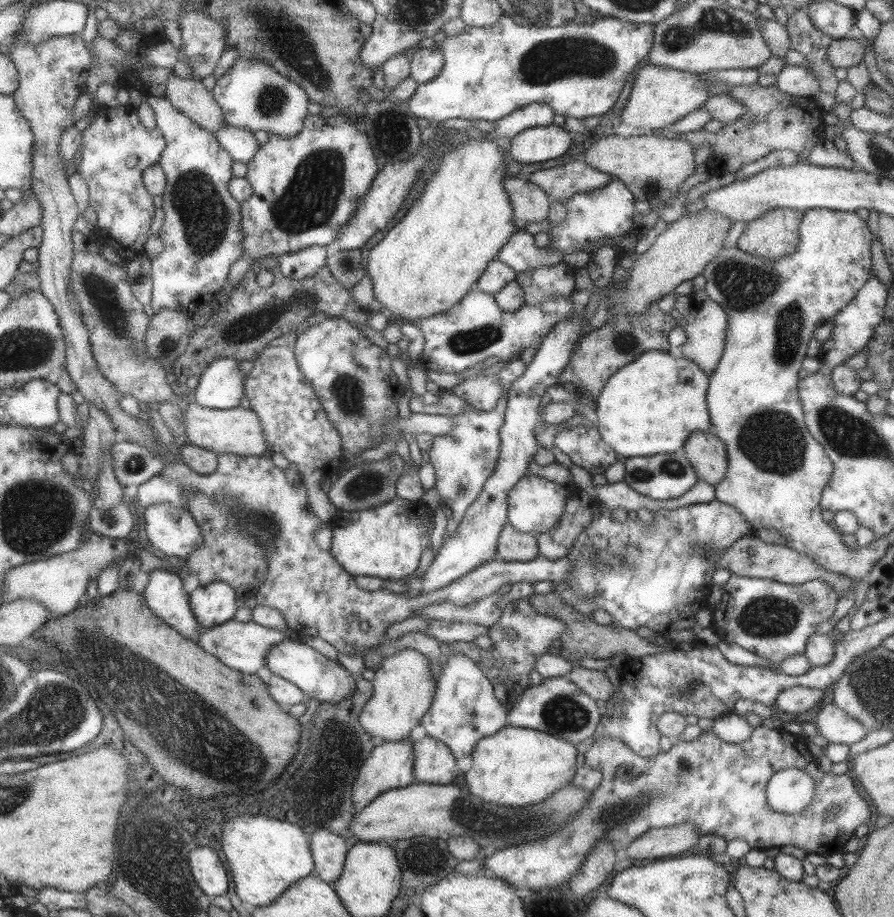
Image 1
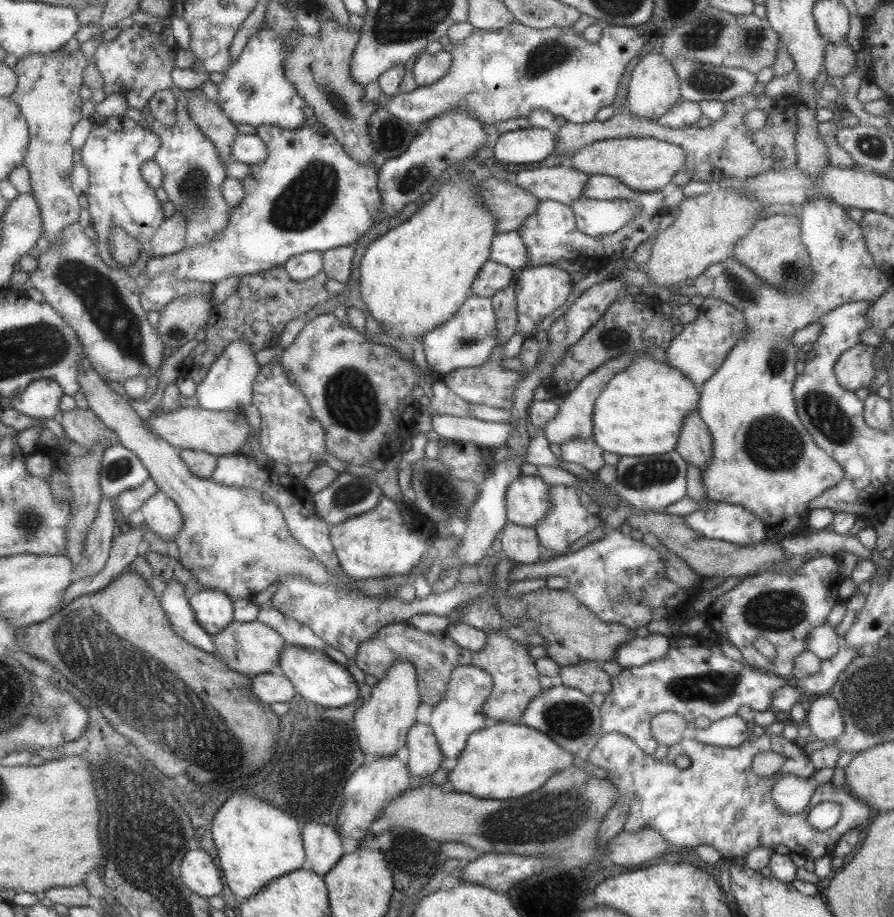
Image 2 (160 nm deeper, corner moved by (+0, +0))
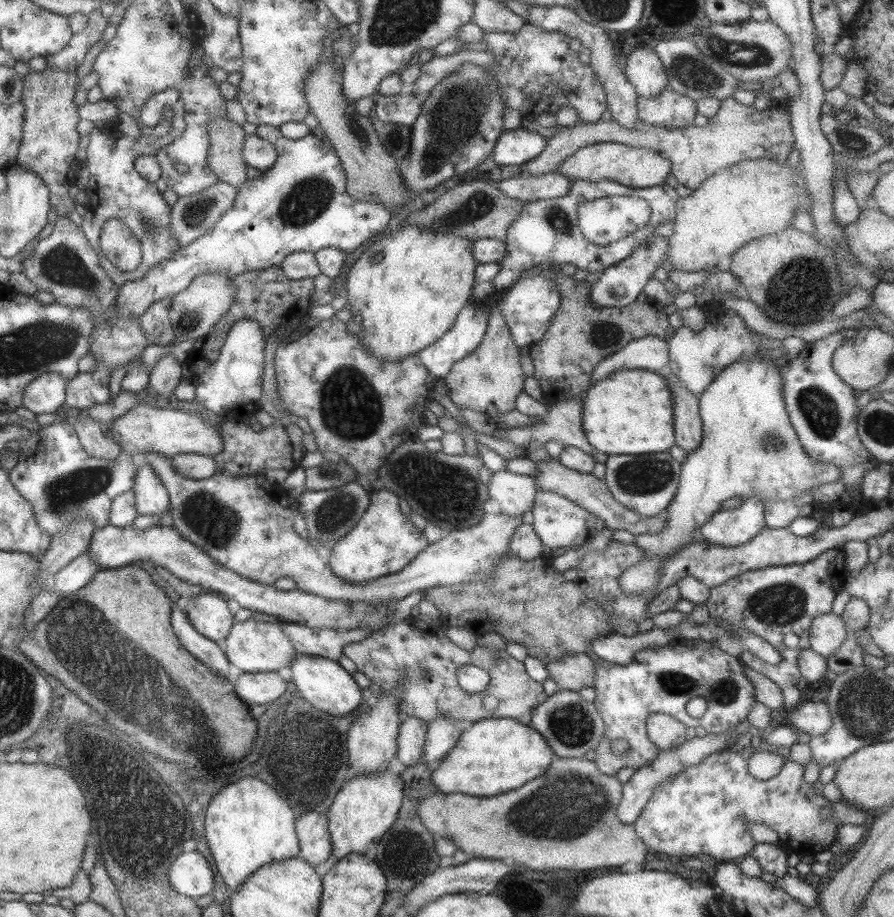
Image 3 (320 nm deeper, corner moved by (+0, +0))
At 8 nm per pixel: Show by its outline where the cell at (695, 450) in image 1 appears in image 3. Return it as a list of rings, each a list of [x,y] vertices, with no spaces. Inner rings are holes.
[[[661,370],[661,375],[666,380],[670,397],[673,398],[674,444],[686,453],[691,452],[697,448],[703,436],[697,396],[693,396],[668,370]]]

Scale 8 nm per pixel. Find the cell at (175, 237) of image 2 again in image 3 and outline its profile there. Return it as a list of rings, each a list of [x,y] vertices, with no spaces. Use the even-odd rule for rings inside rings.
[[[217,181],[205,190],[177,198],[170,208],[170,229],[182,247],[205,234],[219,217],[234,206],[237,189]]]

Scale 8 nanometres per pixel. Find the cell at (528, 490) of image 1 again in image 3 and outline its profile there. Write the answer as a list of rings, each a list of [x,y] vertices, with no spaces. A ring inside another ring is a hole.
[[[499,470],[492,472],[487,482],[488,496],[499,504],[500,512],[521,517],[533,506],[537,487],[529,475]]]

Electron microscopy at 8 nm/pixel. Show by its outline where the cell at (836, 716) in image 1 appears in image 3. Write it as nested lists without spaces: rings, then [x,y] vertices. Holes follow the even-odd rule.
[[[803,702],[794,709],[787,711],[787,724],[801,733],[821,736],[830,725],[828,708],[823,702]]]

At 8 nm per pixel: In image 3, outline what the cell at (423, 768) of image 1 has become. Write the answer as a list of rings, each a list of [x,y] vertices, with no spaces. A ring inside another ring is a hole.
[[[405,716],[399,723],[396,756],[405,767],[420,762],[427,728],[428,723],[415,717]]]

